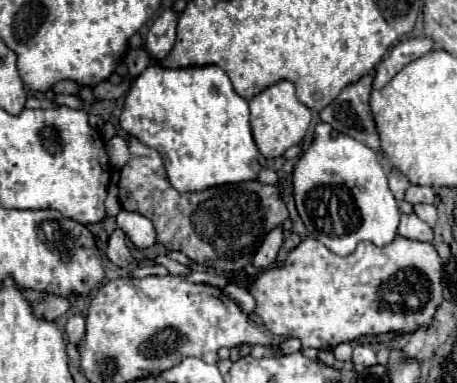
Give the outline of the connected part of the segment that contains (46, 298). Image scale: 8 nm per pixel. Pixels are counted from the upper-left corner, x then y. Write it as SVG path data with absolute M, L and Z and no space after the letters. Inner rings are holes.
M22 290L22 296L32 304L32 312L40 320L56 320L68 310L68 300L34 290Z

